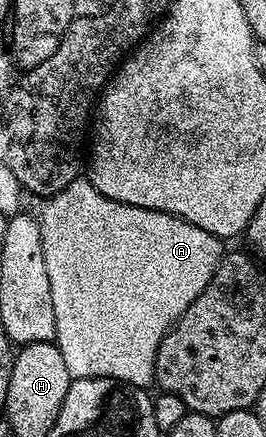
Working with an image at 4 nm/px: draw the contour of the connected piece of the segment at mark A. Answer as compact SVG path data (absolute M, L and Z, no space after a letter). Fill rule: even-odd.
M80 178L65 186L57 195L50 197L51 220L39 220L41 238L45 250L45 270L49 274L49 286L53 290L53 314L57 318L57 330L54 343L58 344L61 355L65 357L65 366L69 366L69 374L77 380L84 380L90 376L104 376L110 380L122 380L124 384L131 384L134 388L150 389L155 384L155 359L157 350L165 338L165 334L189 310L189 306L211 284L215 277L215 267L225 255L220 237L209 234L179 216L170 216L157 210L145 210L137 206L129 206L121 202L113 202L113 198L105 198L90 180Z

